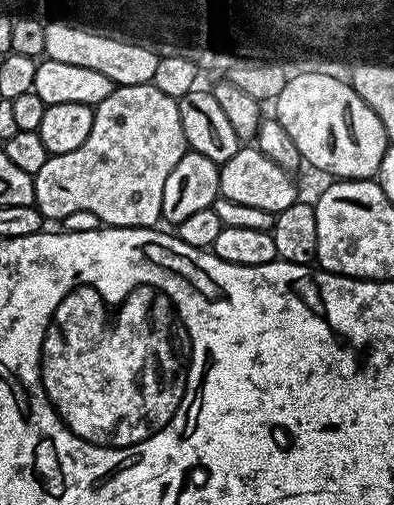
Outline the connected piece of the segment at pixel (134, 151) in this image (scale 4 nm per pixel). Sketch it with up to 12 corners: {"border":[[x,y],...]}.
{"border":[[121,85],[33,175],[48,222],[149,229],[189,151],[178,100]]}

